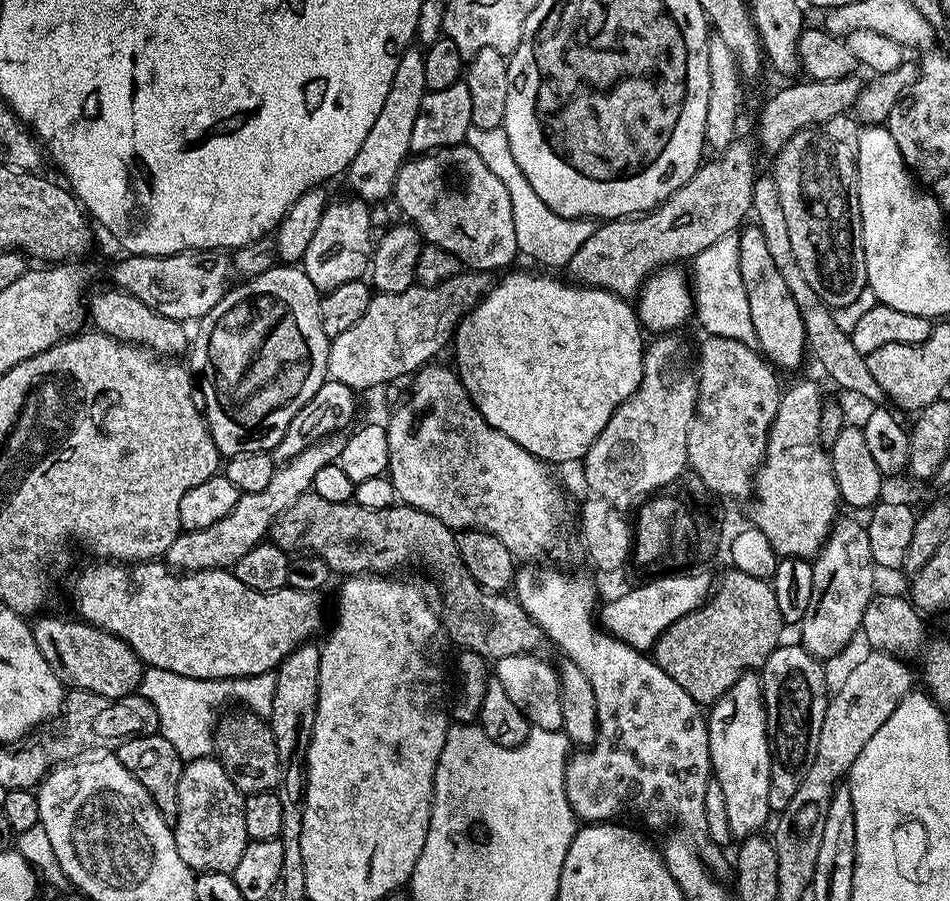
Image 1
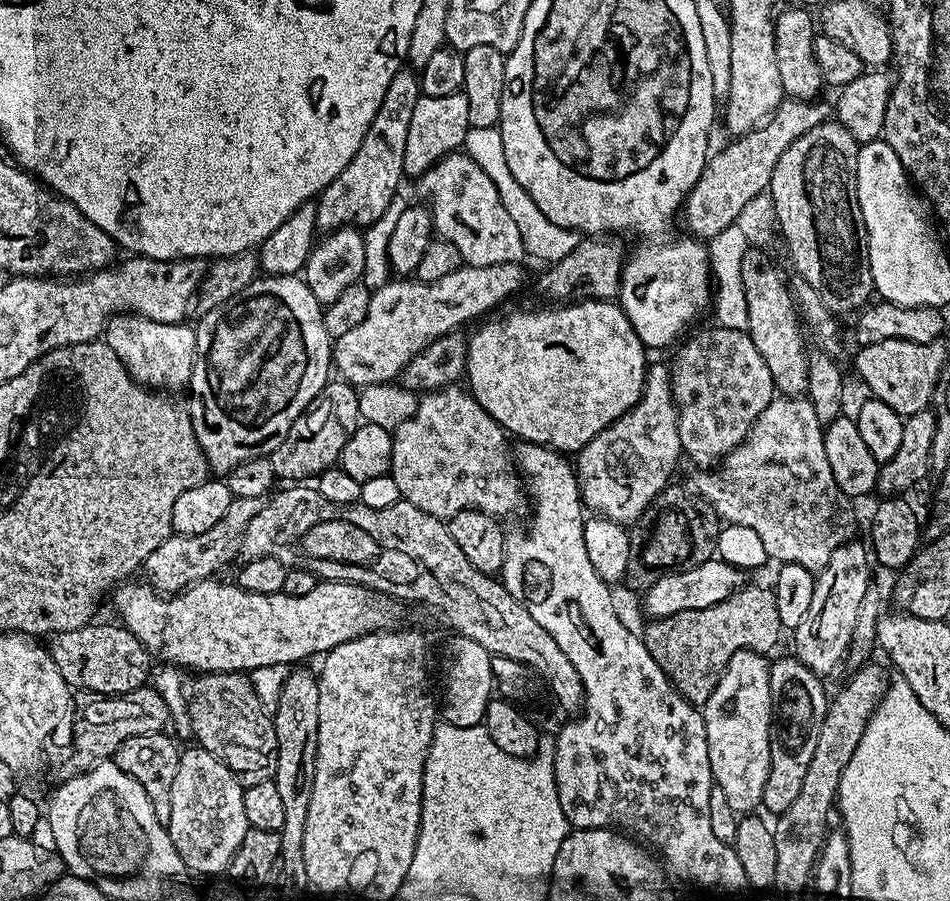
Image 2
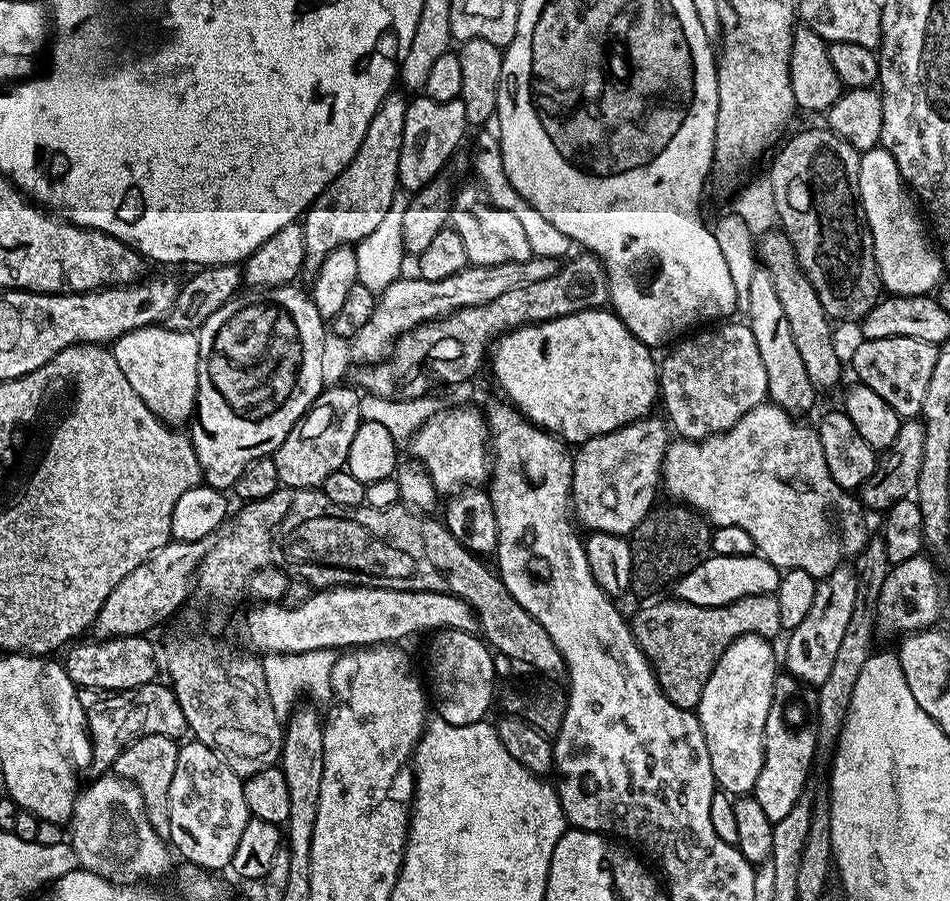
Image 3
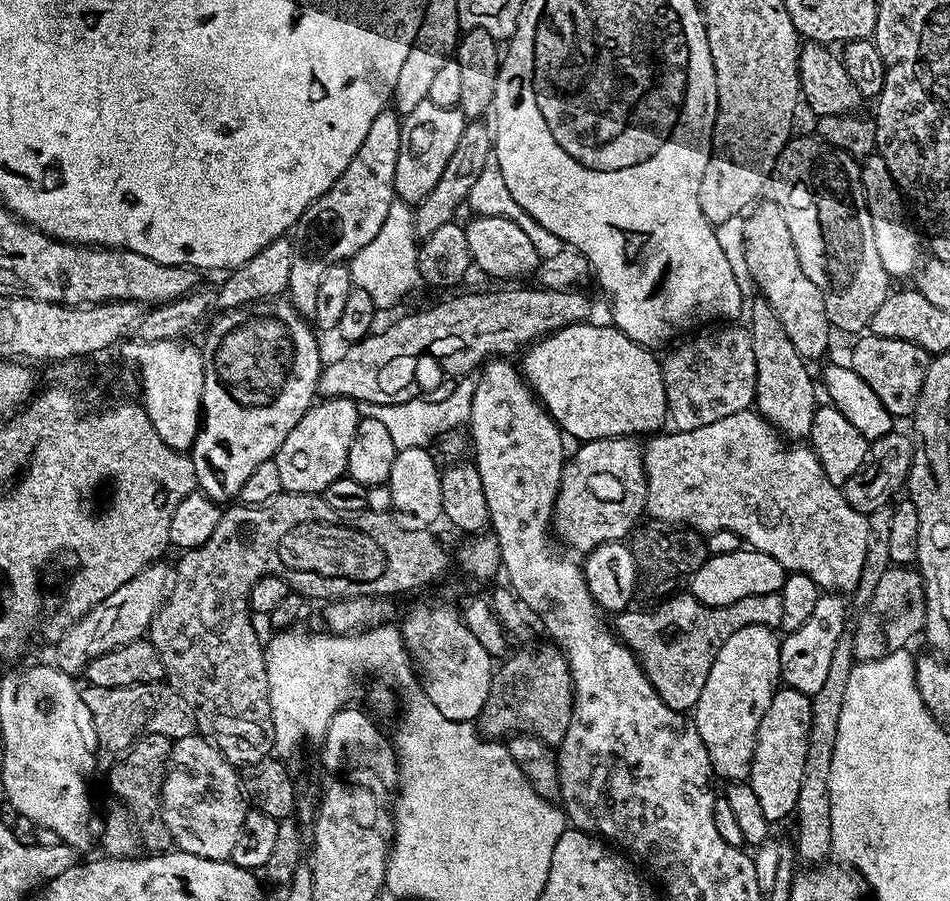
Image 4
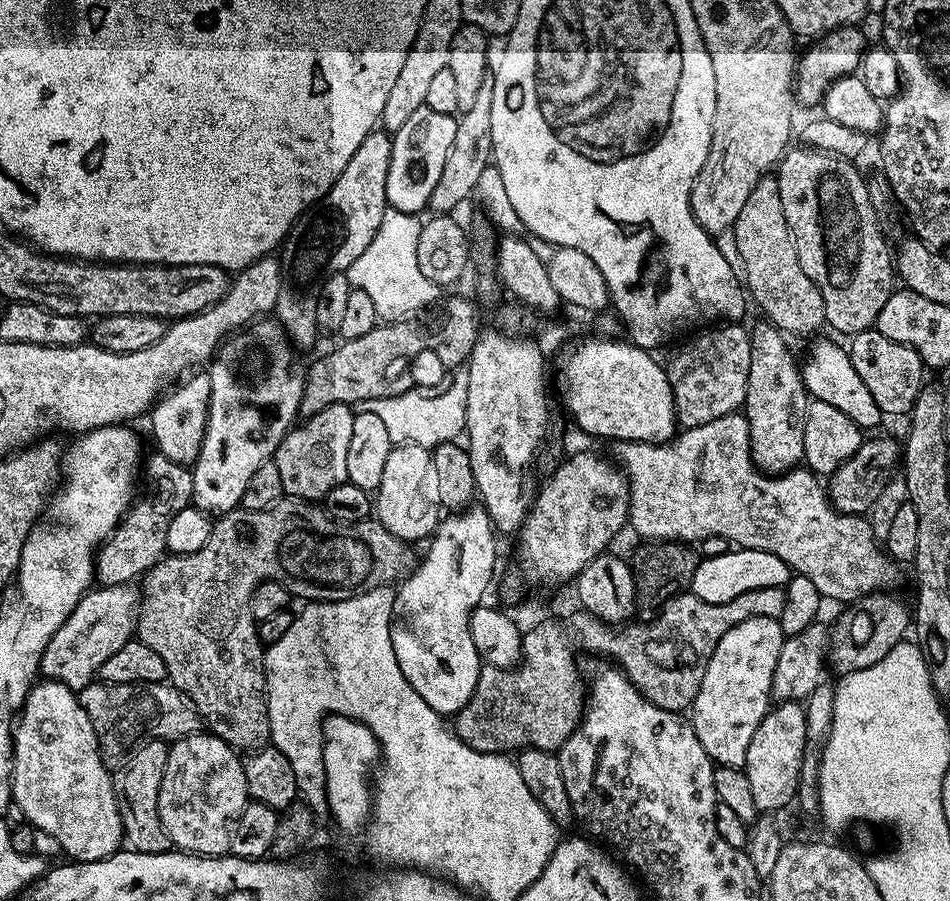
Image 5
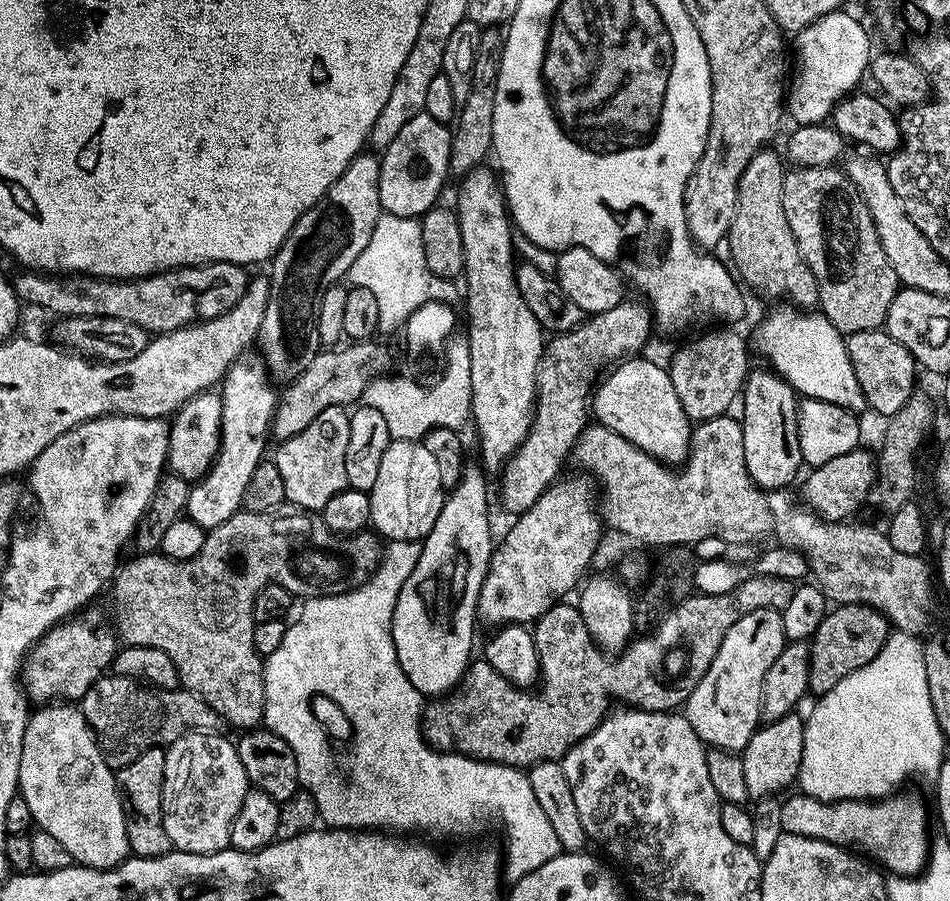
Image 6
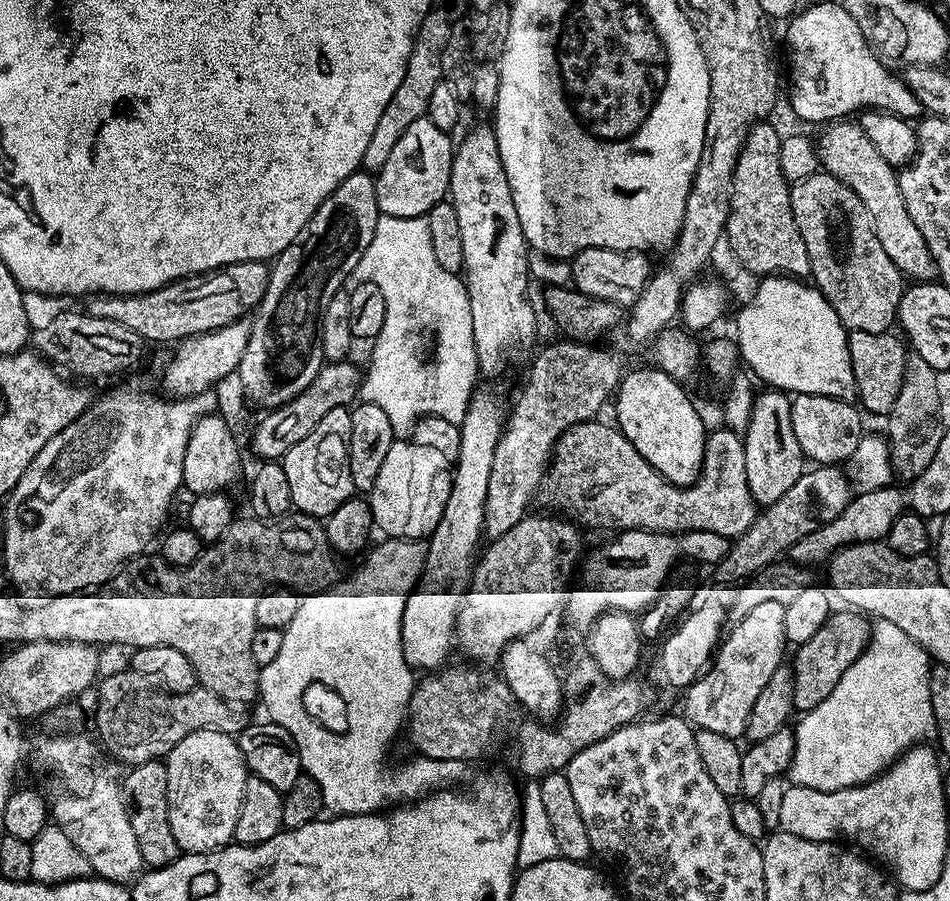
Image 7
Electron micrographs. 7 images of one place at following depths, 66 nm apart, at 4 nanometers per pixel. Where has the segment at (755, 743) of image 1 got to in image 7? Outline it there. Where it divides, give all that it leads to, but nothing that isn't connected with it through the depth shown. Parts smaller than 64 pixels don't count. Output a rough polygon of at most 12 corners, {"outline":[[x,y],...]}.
{"outline":[[761,602],[683,693],[699,730],[744,736],[785,663],[784,605]]}

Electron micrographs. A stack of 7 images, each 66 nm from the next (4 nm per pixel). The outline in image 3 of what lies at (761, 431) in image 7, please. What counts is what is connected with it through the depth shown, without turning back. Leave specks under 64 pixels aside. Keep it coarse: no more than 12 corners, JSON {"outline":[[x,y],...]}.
{"outline":[[763,266],[750,274],[746,323],[766,368],[767,399],[810,411],[818,390]]}

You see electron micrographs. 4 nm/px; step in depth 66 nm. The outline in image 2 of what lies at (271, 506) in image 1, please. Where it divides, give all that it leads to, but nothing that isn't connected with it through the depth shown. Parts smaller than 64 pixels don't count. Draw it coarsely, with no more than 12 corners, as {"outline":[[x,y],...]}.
{"outline":[[235,498],[202,534],[173,535],[146,561],[160,594],[217,575],[241,551],[258,498]]}

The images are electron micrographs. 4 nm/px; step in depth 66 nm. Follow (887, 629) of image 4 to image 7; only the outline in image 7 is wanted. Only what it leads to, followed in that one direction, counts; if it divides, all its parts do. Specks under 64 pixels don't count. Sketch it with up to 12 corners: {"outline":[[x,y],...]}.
{"outline":[[833,611],[790,660],[793,709],[826,702],[872,636],[867,615]]}

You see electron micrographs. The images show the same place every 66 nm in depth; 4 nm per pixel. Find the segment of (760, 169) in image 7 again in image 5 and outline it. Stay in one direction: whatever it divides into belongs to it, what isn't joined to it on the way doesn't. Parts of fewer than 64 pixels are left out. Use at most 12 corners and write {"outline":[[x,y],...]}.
{"outline":[[775,175],[731,232],[746,288],[789,337],[826,321],[788,228]]}

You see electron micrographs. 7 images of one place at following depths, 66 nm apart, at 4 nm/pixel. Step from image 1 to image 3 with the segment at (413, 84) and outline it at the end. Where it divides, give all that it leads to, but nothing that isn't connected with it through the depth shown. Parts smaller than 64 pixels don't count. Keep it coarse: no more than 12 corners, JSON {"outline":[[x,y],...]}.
{"outline":[[389,92],[358,154],[304,213],[303,270],[359,244],[398,190],[409,97]]}

